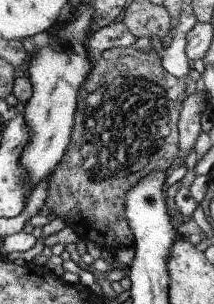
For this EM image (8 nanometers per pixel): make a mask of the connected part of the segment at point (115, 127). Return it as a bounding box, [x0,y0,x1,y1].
[45,46,186,251]

